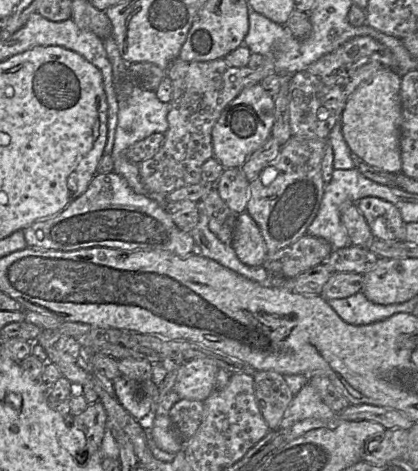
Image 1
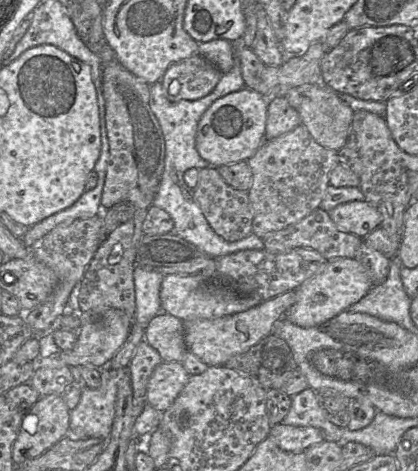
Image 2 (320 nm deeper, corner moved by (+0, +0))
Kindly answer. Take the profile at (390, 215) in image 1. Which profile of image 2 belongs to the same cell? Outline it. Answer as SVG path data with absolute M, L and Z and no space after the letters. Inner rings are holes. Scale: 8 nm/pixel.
M365 200L342 203L327 212L339 230L360 238L374 231L382 221L380 212Z

